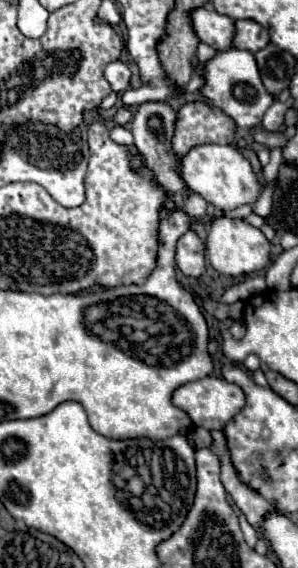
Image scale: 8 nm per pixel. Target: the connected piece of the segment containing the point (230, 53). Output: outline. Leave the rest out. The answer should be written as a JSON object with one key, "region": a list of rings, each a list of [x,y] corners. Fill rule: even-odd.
{"region":[[[239,48],[219,50],[213,58],[209,58],[203,64],[203,80],[205,80],[205,84],[199,90],[203,94],[203,98],[211,106],[223,110],[229,118],[233,118],[239,128],[259,126],[263,114],[267,112],[267,108],[275,100],[265,90],[261,76],[259,76],[259,70],[257,70],[257,64],[255,64],[255,58],[247,50],[239,50]]]}

